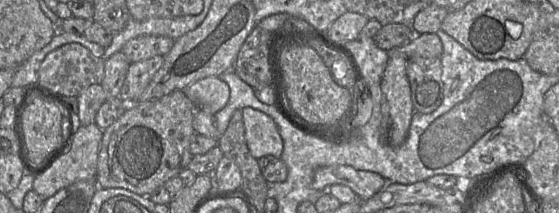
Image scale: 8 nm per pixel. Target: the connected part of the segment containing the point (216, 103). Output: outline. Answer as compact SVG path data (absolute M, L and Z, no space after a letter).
M217 76L197 80L183 91L197 108L212 115L223 109L230 97L228 84Z

